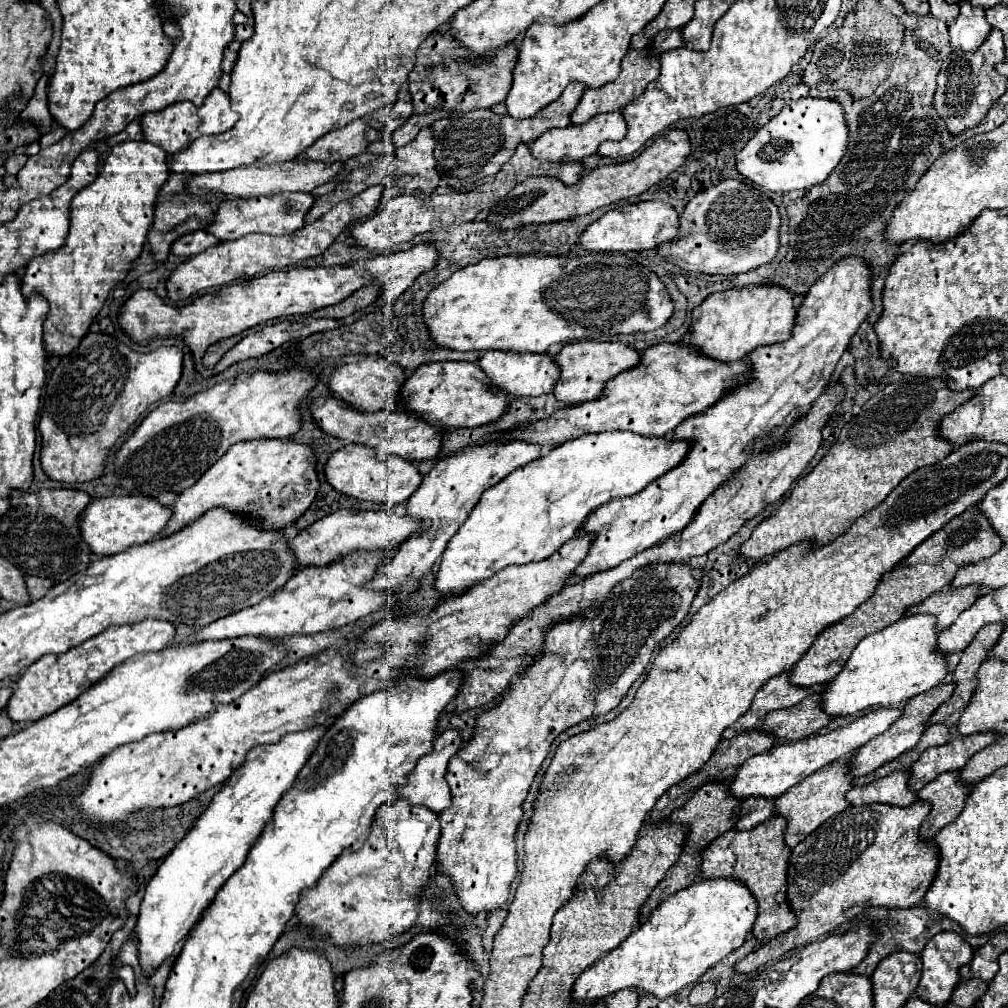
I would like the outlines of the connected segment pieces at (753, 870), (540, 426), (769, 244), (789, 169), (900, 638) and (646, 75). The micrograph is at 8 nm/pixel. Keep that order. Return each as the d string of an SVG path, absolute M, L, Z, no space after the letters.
M771 817L749 831L727 831L725 835L719 835L713 843L709 843L701 861L703 879L737 879L751 891L759 905L759 915L753 923L751 933L759 941L775 939L795 925L795 915L791 913L785 895L789 847L785 845L783 831L783 817Z
M659 343L649 347L635 367L623 371L621 375L605 383L605 389L599 399L559 409L549 419L531 425L517 425L505 431L497 441L511 443L513 439L521 439L541 447L557 447L587 433L603 433L617 429L633 431L643 437L663 437L673 433L673 429L687 417L711 407L723 397L727 389L733 389L747 379L749 363L745 359L735 363L721 363L703 357L697 353L697 349L681 343Z
M725 179L715 187L695 195L687 205L685 211L679 215L679 233L667 249L665 245L659 247L659 255L669 263L681 267L687 273L701 273L701 275L737 275L757 269L759 265L769 263L779 247L779 209L771 203L771 199L755 185L741 183L735 179Z
M799 99L787 105L769 125L761 127L749 143L737 153L735 167L749 179L765 187L767 191L787 193L809 189L829 177L847 149L847 125L843 109L831 99Z
M933 615L905 617L879 633L867 635L851 653L841 673L819 691L823 711L835 719L869 707L895 707L937 687L947 673L947 657L935 653L937 631L933 621Z
M645 47L643 51L637 49L629 49L623 63L621 63L621 73L613 83L607 83L605 87L597 87L597 91L585 91L579 105L575 107L575 111L571 113L571 123L581 125L585 121L589 121L593 115L599 113L611 113L611 111L619 111L623 109L631 99L635 99L637 95L641 95L641 91L659 75L659 55L655 55L651 51L651 47Z

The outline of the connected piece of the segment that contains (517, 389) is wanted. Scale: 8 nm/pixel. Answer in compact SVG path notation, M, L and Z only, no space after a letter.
M489 351L479 357L479 367L491 379L493 385L501 387L501 391L505 391L513 397L539 397L543 393L551 393L557 383L557 377L559 377L559 369L547 353L537 355L537 353Z

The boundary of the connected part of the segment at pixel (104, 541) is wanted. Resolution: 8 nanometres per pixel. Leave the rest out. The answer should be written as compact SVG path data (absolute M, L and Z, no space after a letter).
M105 497L89 503L79 517L79 529L83 541L89 545L93 555L111 557L129 549L131 545L143 545L153 541L171 517L171 509L163 507L149 497Z

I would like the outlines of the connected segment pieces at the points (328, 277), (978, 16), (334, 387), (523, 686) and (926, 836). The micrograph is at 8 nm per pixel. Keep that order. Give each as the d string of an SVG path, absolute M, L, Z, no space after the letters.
M417 243L413 245L411 249L407 251L399 251L399 253L391 253L391 255L375 255L375 257L369 257L369 259L361 259L361 261L355 261L353 265L335 265L335 267L315 267L315 269L309 269L309 267L295 267L291 271L271 271L271 273L265 273L261 277L253 277L253 279L247 279L243 283L235 283L235 285L227 285L227 287L221 287L221 291L217 293L207 293L207 295L201 295L197 297L193 303L189 305L183 305L183 307L173 307L173 305L167 305L155 291L151 289L139 289L135 291L127 303L121 307L121 313L119 313L119 323L121 327L131 335L133 341L137 343L145 343L157 335L165 337L165 335L179 335L183 337L183 341L189 345L191 353L193 353L193 361L195 361L195 369L203 375L203 377L211 377L213 371L211 369L205 369L201 359L203 359L203 353L209 345L221 341L221 339L227 339L231 335L237 335L249 327L255 327L263 321L269 321L269 319L277 319L277 317L287 317L287 315L303 315L303 313L311 313L315 309L323 309L323 307L329 307L329 305L337 305L341 301L345 301L351 293L355 293L357 289L361 289L363 285L367 283L381 283L385 287L385 293L383 293L383 299L387 303L395 301L405 289L409 289L413 285L413 281L425 273L425 271L431 271L433 267L437 265L437 247L433 247L433 243Z
M959 3L961 13L949 25L949 43L951 49L959 51L977 51L991 27L985 21L985 11L971 3Z
M363 355L357 363L343 363L335 367L329 379L331 393L351 405L359 411L381 411L381 409L395 409L397 405L397 393L401 389L401 383L407 379L405 371L387 361L383 355Z
M653 563L641 567L613 589L601 611L567 619L551 627L545 637L543 657L515 677L497 707L477 717L473 739L449 761L447 783L451 787L451 807L437 813L441 823L441 839L437 847L439 871L453 879L455 891L469 913L489 913L501 907L509 895L509 885L517 873L515 831L523 815L521 803L525 801L555 737L589 717L607 715L619 705L623 695L647 667L655 645L671 635L671 631L683 621L699 585L701 571L691 569L687 563Z
M949 771L927 783L919 793L917 801L925 801L931 805L931 813L919 827L921 841L931 841L933 835L957 819L957 815L965 807L965 799L971 791L971 785L963 785L959 781L959 771Z

